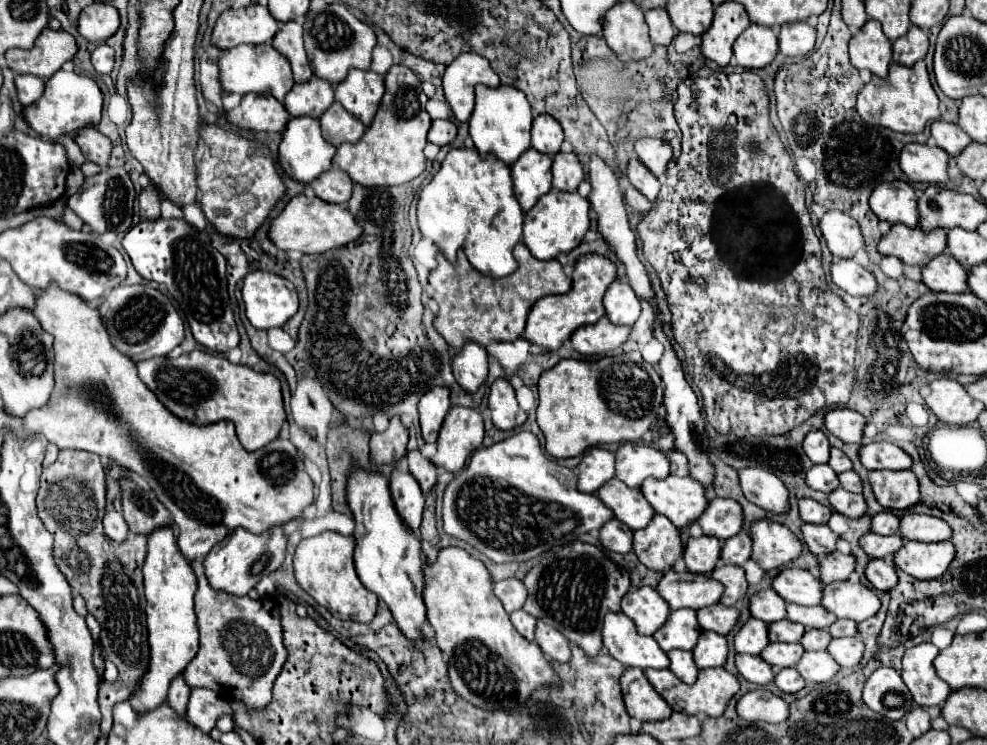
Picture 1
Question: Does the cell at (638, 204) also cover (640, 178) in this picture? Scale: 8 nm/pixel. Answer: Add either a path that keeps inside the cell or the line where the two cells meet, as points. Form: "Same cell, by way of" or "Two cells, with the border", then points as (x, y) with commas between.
Two cells, with the border (632, 185), (635, 188), (637, 188), (637, 190), (640, 190), (647, 198), (649, 198), (650, 201), (653, 202)

